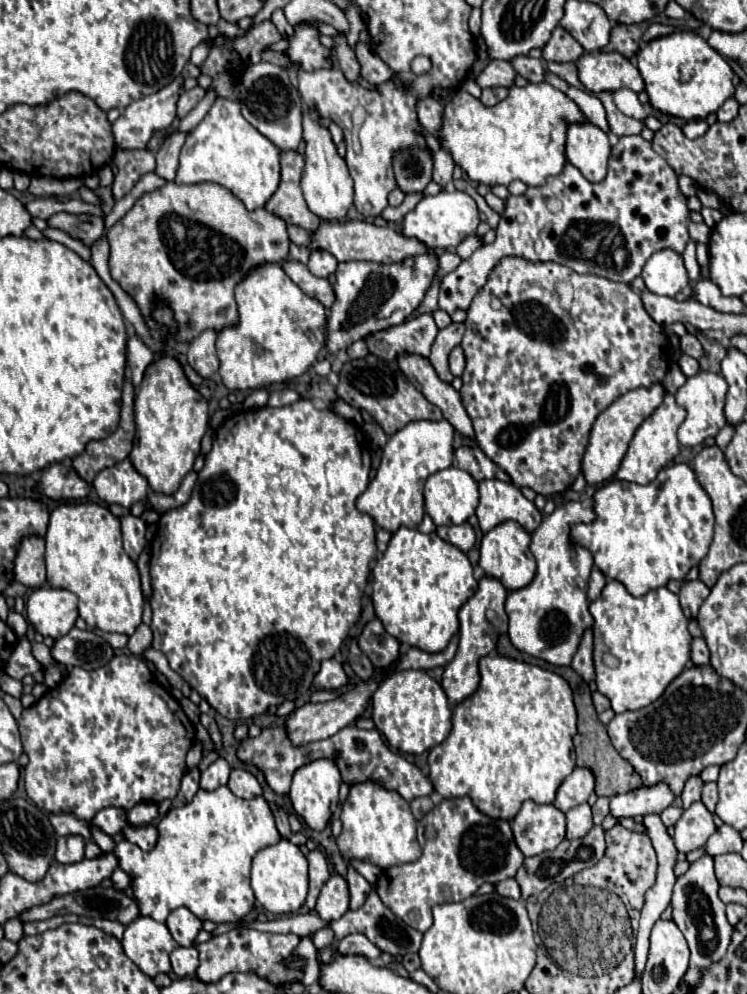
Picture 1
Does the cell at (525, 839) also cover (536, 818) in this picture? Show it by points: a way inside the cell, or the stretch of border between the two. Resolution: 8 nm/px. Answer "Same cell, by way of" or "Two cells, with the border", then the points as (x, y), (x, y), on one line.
Same cell, by way of (517, 832)

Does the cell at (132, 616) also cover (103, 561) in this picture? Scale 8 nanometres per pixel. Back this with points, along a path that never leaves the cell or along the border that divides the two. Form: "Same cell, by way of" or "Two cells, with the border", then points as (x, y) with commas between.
Same cell, by way of (135, 615), (131, 592), (124, 581)

